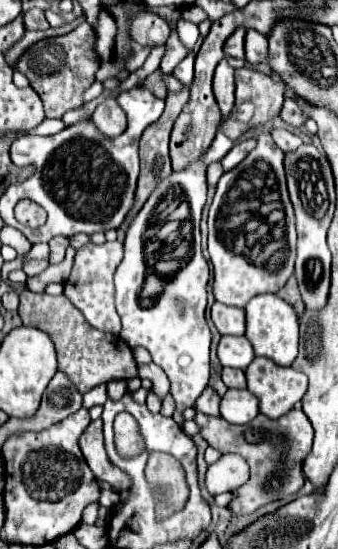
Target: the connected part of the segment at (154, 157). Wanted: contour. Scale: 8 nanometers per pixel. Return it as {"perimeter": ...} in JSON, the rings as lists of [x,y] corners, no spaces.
{"perimeter":[[[184,87],[180,93],[168,93],[166,97],[166,109],[162,113],[162,117],[152,123],[144,133],[142,133],[142,139],[140,139],[140,177],[138,177],[138,187],[136,187],[136,201],[126,217],[124,223],[128,223],[140,209],[142,205],[146,203],[146,199],[150,197],[150,193],[156,189],[156,185],[166,179],[170,173],[172,173],[172,167],[170,167],[170,157],[168,157],[168,139],[170,139],[170,131],[172,131],[172,125],[176,121],[176,117],[180,115],[184,103],[188,101],[188,87]]]}

